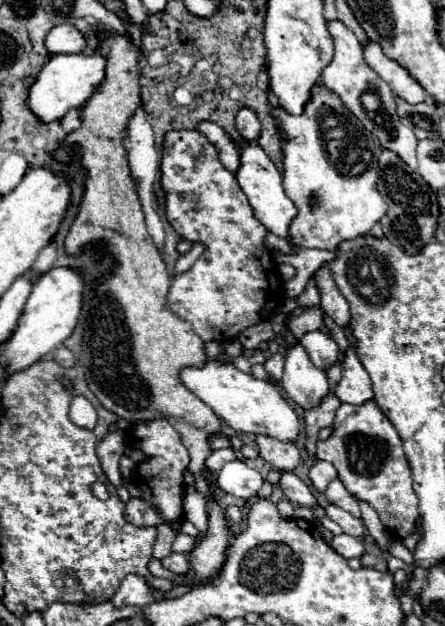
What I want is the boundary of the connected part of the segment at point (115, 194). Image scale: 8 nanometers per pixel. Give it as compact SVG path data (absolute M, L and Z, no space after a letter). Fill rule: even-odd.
M101 36L101 42L109 46L105 80L83 106L83 126L65 138L69 146L79 146L81 162L87 168L85 194L69 236L65 238L65 248L69 254L77 254L87 242L105 242L107 252L115 254L119 266L95 286L93 302L85 318L81 364L91 392L107 410L127 422L167 416L171 426L181 434L183 446L191 456L189 472L195 476L193 486L197 492L207 494L207 532L197 540L193 550L187 552L195 580L205 584L219 576L231 544L225 512L211 498L211 486L205 480L205 460L213 452L209 442L221 432L221 418L187 390L179 378L183 368L201 368L209 356L205 352L205 342L195 334L191 324L183 322L167 306L171 278L147 232L141 202L129 172L127 150L119 136L141 102L141 50L127 36Z

